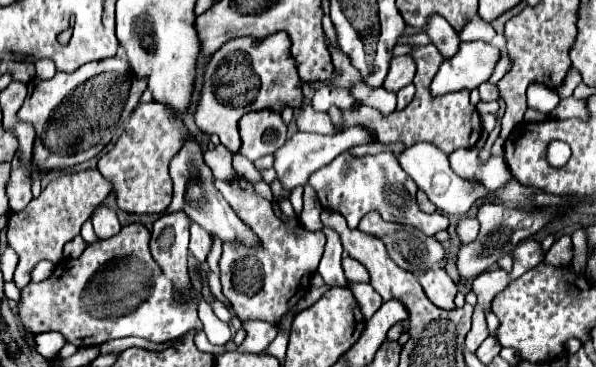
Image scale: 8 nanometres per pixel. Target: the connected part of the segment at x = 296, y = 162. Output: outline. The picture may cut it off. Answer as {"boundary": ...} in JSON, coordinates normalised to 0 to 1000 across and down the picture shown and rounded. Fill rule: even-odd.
{"boundary":[[[609,343],[579,349],[576,360],[559,365],[559,371],[498,360],[492,376],[485,376],[485,381],[461,414],[461,447],[468,447],[468,490],[471,490],[471,507],[475,507],[478,518],[492,518],[495,507],[512,501],[522,469],[542,458],[542,452],[552,447],[562,425],[576,420],[582,403],[602,398],[602,392],[629,392],[629,376],[626,376],[622,360],[612,354]]]}

